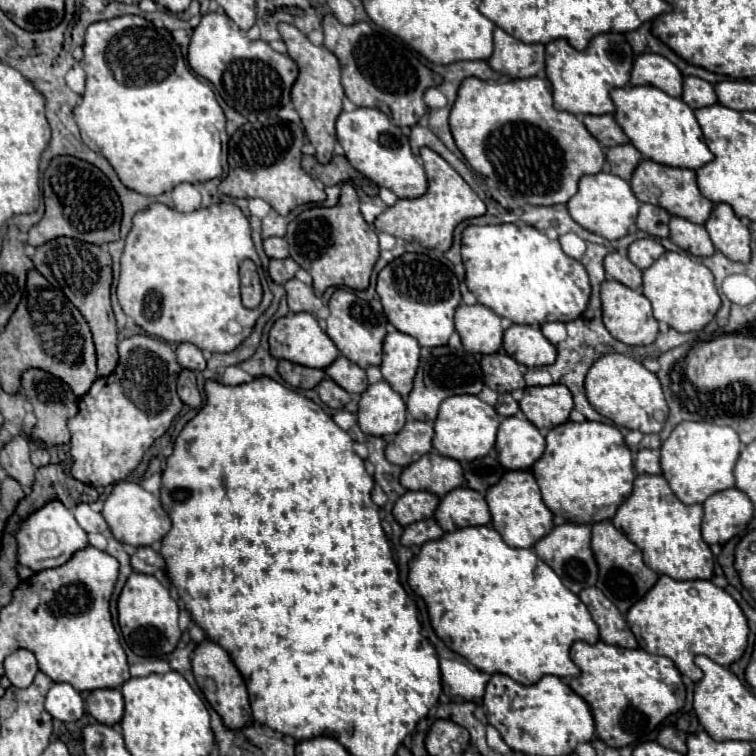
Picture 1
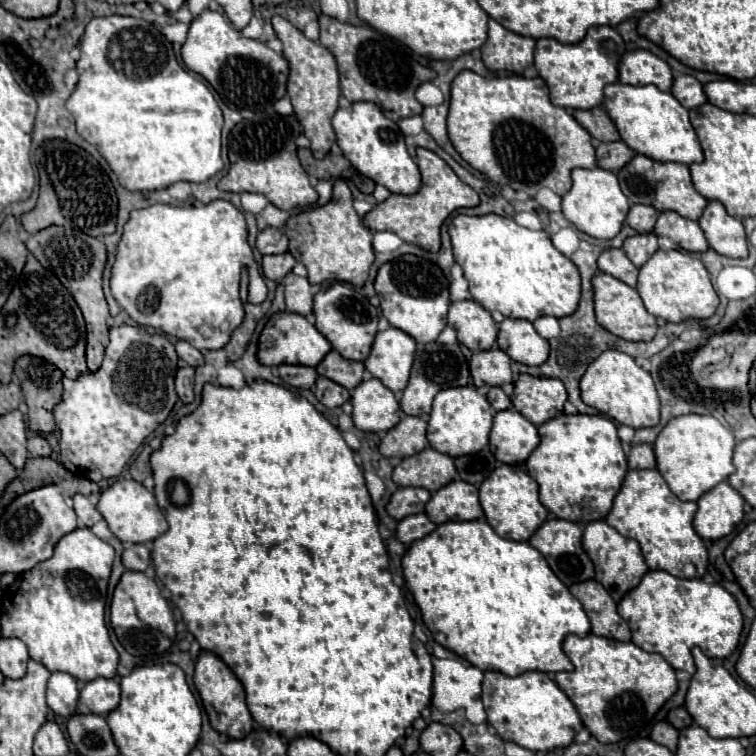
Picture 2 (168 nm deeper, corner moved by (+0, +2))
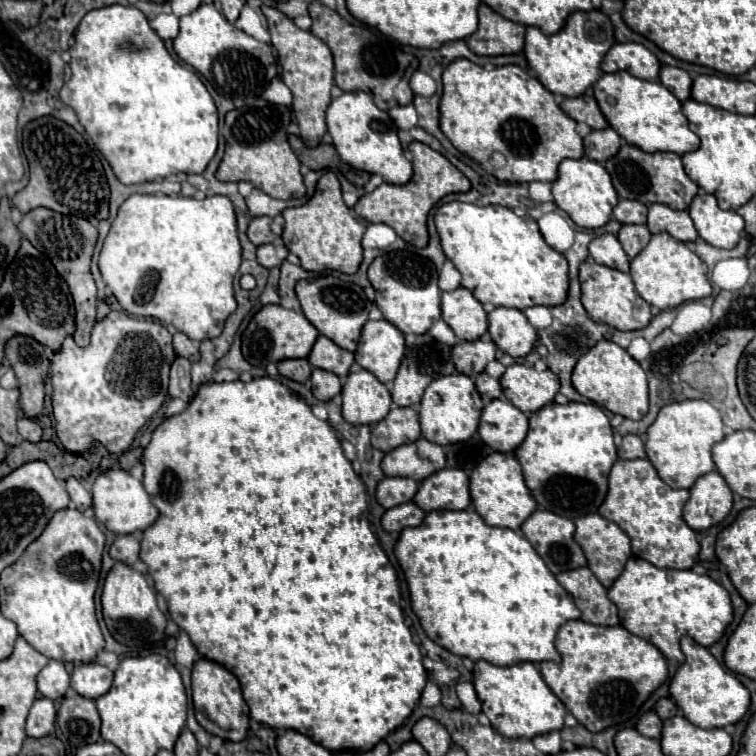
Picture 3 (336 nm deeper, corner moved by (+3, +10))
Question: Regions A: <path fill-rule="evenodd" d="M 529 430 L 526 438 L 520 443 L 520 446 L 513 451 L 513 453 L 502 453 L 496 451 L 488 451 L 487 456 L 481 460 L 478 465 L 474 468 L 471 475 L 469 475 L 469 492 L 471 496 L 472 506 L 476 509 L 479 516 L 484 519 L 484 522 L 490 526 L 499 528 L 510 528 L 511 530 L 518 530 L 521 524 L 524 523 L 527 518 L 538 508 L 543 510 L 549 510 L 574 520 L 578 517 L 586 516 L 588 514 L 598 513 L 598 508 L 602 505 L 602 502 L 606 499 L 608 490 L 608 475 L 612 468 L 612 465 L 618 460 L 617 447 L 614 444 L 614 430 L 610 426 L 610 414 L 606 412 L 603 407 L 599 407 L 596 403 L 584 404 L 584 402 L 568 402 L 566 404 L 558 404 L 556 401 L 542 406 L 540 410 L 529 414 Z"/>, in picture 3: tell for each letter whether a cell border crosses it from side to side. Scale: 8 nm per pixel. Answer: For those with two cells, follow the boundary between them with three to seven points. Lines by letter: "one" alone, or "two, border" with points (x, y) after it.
A: two, border (512, 453), (521, 468), (523, 482), (538, 507)

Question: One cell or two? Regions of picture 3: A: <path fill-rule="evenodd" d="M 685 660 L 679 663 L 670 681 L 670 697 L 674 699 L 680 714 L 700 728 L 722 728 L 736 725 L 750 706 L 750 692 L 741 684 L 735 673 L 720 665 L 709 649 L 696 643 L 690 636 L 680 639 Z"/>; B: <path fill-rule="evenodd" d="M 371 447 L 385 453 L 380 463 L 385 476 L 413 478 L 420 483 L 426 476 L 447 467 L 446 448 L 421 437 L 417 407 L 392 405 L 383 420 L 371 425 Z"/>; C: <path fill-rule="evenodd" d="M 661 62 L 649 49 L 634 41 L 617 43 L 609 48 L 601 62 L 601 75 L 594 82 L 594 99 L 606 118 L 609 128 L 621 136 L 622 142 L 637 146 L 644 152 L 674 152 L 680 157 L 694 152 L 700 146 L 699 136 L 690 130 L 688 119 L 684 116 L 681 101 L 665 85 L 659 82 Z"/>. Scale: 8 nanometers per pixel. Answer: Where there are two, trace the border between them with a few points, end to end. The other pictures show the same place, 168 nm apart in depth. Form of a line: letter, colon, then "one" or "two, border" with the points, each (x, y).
A: one
B: two, border (420, 437), (402, 443), (384, 452)
C: two, border (601, 73), (625, 69), (642, 79), (658, 81)

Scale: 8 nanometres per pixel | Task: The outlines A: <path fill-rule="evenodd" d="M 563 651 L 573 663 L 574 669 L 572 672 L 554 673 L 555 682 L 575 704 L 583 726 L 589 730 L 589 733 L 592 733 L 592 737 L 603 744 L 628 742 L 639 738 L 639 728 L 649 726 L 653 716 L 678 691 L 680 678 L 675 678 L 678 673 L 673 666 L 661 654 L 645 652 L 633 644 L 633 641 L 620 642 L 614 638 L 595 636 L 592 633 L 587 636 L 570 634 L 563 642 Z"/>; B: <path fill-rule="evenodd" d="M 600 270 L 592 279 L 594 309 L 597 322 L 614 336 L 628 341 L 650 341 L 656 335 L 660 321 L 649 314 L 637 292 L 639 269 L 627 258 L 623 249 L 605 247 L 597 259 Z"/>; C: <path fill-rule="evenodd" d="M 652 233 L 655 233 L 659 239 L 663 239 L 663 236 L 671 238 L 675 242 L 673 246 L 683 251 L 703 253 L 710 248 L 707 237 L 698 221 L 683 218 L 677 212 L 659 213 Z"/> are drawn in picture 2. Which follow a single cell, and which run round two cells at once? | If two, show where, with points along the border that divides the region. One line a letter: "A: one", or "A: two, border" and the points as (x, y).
A: one
B: two, border (600, 271), (609, 273), (635, 288)
C: one

